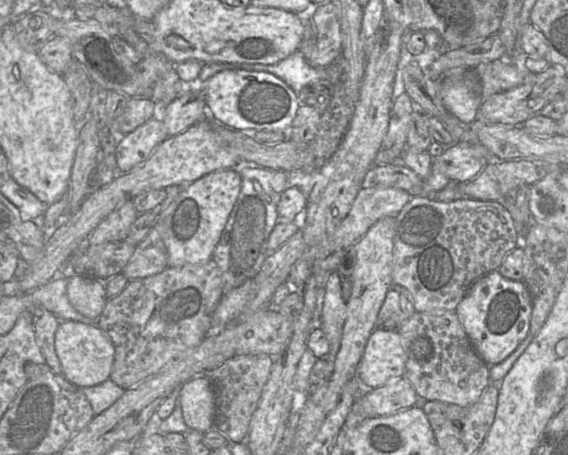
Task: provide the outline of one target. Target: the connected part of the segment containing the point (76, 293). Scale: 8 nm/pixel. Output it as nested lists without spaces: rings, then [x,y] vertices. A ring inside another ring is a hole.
[[[78,274],[67,279],[66,294],[71,306],[92,320],[98,319],[107,302],[104,282]]]

